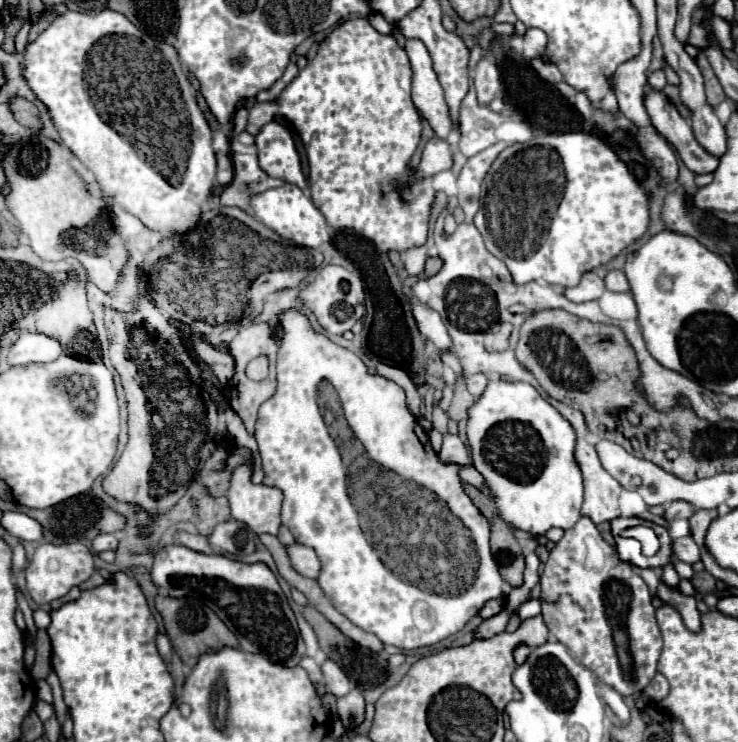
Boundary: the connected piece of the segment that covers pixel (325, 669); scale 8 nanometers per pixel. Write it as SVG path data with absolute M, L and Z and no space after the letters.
M326 661L322 665L322 673L324 673L324 679L326 679L326 691L330 691L332 695L342 697L342 695L346 695L352 689L348 677L344 675L344 671L336 663Z

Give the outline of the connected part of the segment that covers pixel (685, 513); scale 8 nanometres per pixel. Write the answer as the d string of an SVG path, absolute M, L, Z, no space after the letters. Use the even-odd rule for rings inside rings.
M672 501L672 503L668 503L668 505L664 507L664 515L662 515L662 517L664 517L668 523L672 523L672 521L676 521L676 519L688 519L692 513L694 513L694 511L692 511L690 503Z

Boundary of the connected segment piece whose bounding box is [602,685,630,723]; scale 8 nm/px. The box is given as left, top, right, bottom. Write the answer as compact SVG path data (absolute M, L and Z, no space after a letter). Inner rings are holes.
M604 685L604 691L602 691L602 699L604 699L604 703L620 717L620 721L628 721L630 719L630 709L624 705L624 701L622 701L622 695L618 693L618 691L614 691L612 687L608 687L608 685Z

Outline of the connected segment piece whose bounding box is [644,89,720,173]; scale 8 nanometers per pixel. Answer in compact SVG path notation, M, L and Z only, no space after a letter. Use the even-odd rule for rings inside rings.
M652 89L644 103L648 107L648 115L652 115L652 125L678 151L680 159L690 171L710 173L718 167L718 157L710 155L704 147L698 145L692 127L680 117L676 107L668 101L662 91Z

